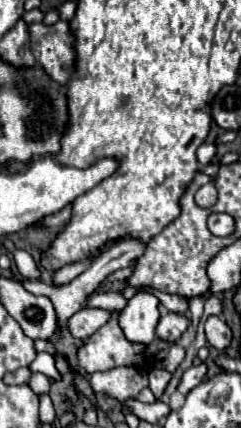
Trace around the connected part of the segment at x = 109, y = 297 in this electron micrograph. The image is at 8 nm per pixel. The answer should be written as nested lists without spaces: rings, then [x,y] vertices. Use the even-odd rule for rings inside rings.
[[[107,292],[107,294],[97,294],[87,300],[87,306],[91,308],[107,308],[107,310],[117,310],[121,312],[127,306],[127,298],[119,292]]]

